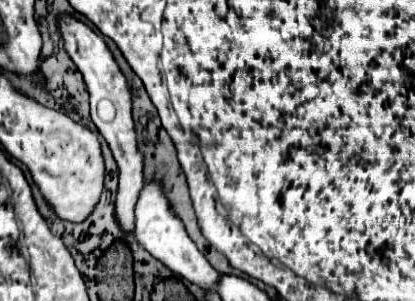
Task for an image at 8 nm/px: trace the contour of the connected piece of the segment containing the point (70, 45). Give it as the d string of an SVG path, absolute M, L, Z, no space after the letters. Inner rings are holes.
M62 16L60 18L60 32L64 38L66 52L82 72L88 92L90 92L90 108L92 108L92 122L96 124L98 132L104 136L108 142L114 160L118 164L118 196L114 202L114 216L118 226L126 234L134 234L134 208L138 202L138 196L144 188L144 156L138 148L138 138L136 138L136 126L132 118L132 96L128 90L128 82L124 74L120 72L112 52L104 44L102 36L96 34L90 26L84 22L74 20L72 16Z

